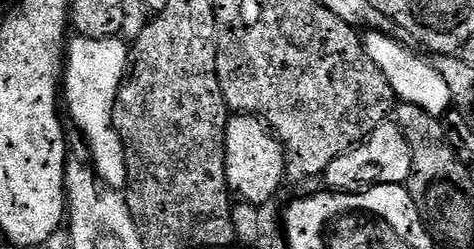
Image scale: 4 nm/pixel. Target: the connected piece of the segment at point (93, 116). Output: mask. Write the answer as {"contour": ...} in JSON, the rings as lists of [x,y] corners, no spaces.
{"contour":[[[76,35],[70,39],[65,56],[63,98],[66,109],[67,106],[71,109],[72,120],[87,141],[85,146],[89,151],[89,161],[99,175],[99,181],[112,188],[123,188],[127,185],[125,152],[119,133],[115,131],[113,112],[120,85],[126,78],[129,61],[128,45],[120,37],[93,40]]]}

